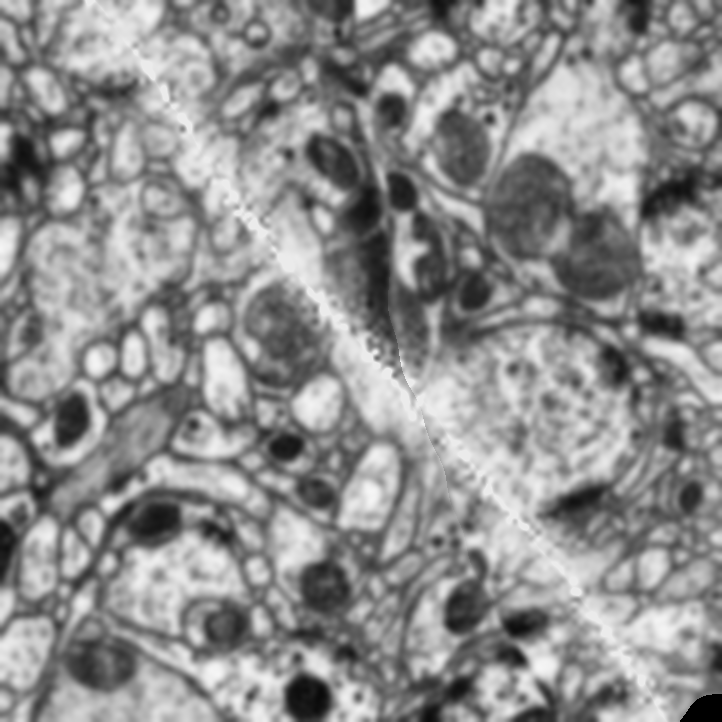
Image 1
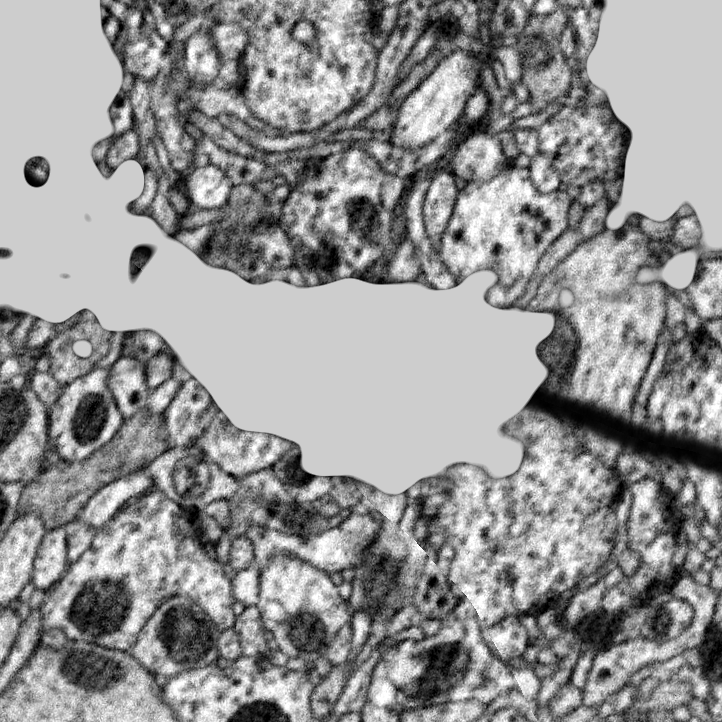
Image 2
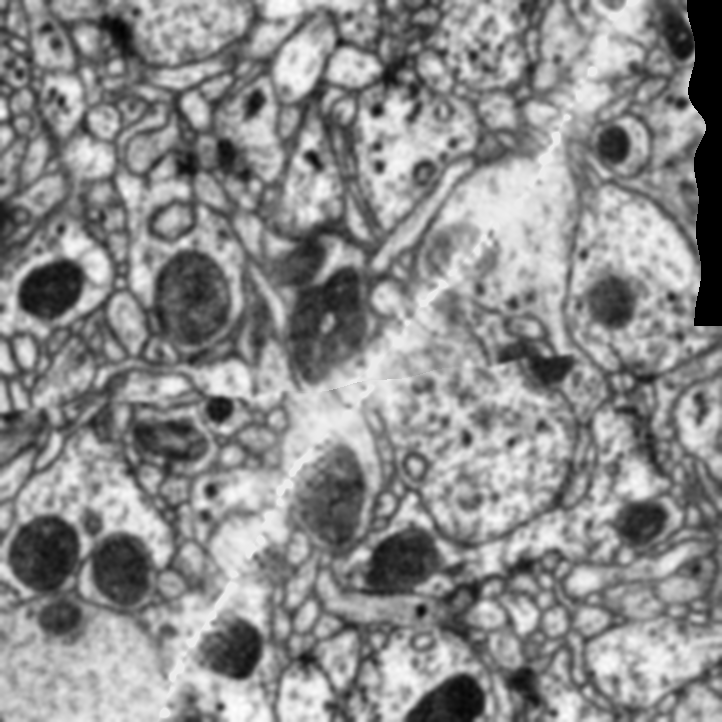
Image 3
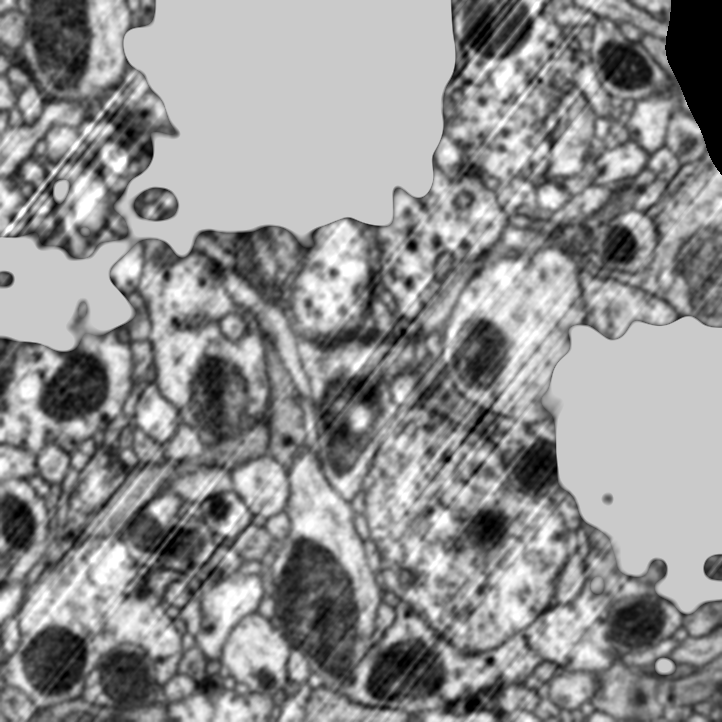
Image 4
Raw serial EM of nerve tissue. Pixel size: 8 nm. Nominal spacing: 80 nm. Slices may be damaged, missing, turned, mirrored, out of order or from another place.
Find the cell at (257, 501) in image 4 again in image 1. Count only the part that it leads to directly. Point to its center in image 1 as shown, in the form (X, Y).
(318, 406)

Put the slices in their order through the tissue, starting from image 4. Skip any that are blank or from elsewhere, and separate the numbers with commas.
4, 3, 2, 1

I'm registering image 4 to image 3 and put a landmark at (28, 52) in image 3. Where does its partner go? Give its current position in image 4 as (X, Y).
(43, 157)

